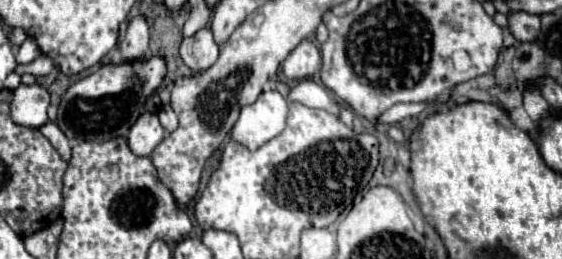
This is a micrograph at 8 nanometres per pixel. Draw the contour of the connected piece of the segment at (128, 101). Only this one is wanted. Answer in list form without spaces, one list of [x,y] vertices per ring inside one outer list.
[[[148,56],[136,62],[102,64],[96,72],[76,80],[62,94],[56,124],[68,140],[106,142],[114,138],[126,138],[134,120],[142,114],[144,102],[160,88],[164,76],[164,56]]]

